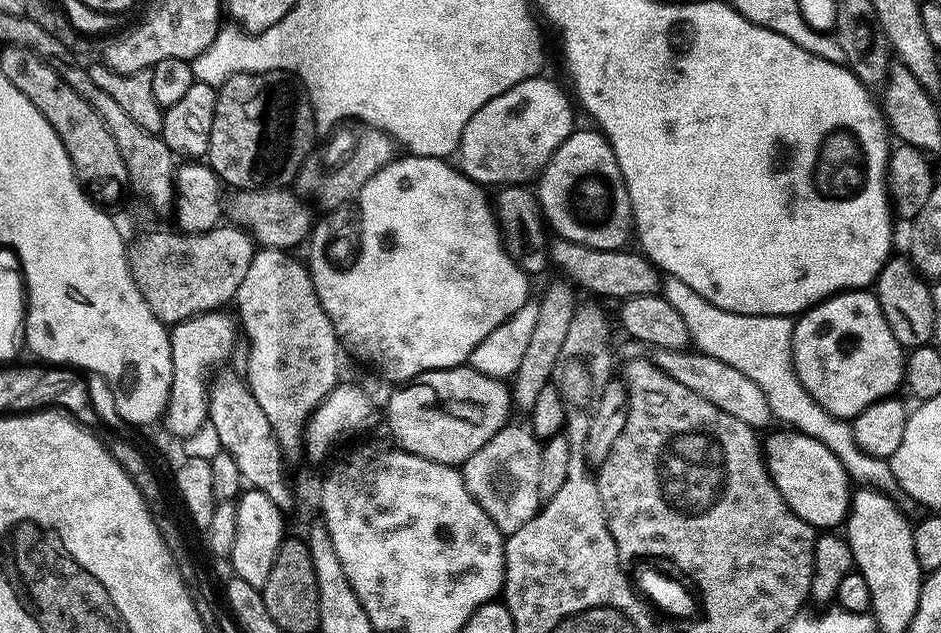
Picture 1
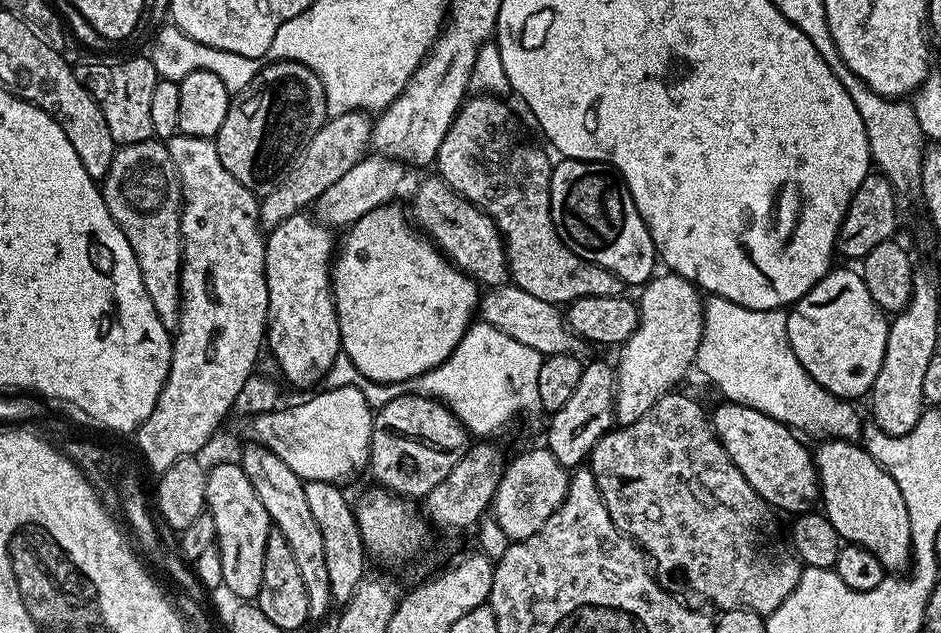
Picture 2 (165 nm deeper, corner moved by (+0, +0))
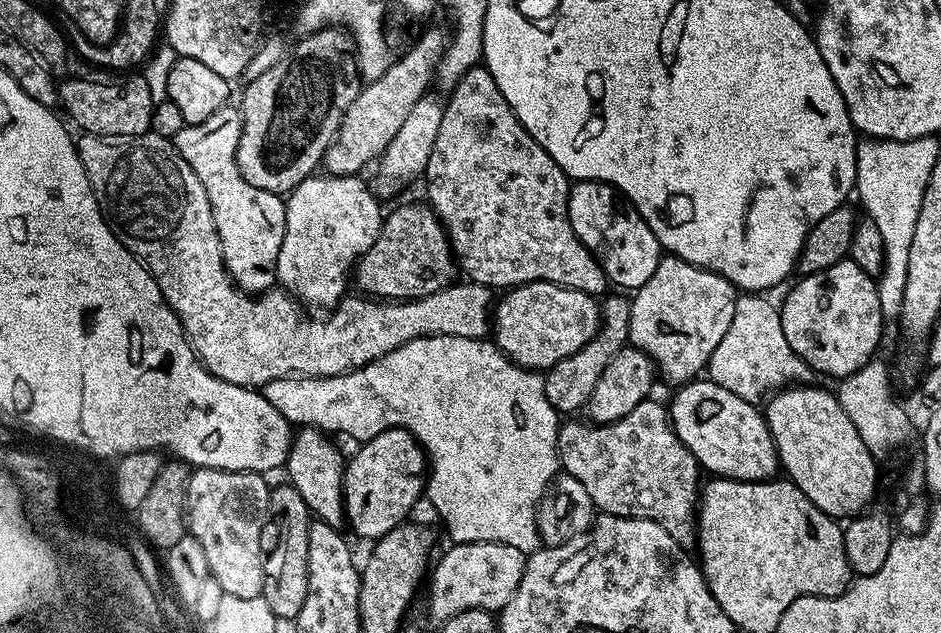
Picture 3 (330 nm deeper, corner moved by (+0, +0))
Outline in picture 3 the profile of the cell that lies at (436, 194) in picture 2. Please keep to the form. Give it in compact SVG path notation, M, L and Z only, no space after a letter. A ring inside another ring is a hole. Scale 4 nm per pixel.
M404 204L401 208L394 209L389 216L387 213L383 217L374 246L370 246L370 250L366 250L366 254L354 265L354 284L361 288L357 288L361 293L372 298L383 298L388 302L416 300L434 294L444 287L450 287L457 279L458 261L452 255L452 244L448 240L446 230L436 217L436 211L430 206L421 204Z

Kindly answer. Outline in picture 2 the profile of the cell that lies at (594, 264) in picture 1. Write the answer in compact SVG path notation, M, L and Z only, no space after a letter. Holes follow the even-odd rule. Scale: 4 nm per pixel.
M476 94L465 99L450 130L446 130L446 138L442 138L442 146L438 146L435 171L498 226L508 252L508 273L513 285L557 306L582 298L621 295L626 288L624 281L610 270L578 258L558 234L550 206L553 161L548 161L542 149L520 137L511 110L500 100L503 99L496 94Z

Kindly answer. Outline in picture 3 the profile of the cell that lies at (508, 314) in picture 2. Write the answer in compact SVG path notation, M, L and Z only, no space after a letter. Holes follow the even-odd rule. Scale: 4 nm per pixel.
M149 130L142 136L89 136L81 135L75 141L76 153L86 170L86 178L92 187L92 193L96 196L96 201L100 203L100 211L104 214L104 219L112 228L113 234L126 246L126 250L131 256L136 257L149 274L154 278L158 290L162 290L162 298L174 310L174 314L180 319L180 325L184 331L185 338L190 342L192 352L204 364L204 369L218 378L222 382L230 382L234 386L243 388L263 389L266 382L274 382L274 378L286 378L287 376L337 376L353 372L356 368L366 366L394 350L398 350L408 341L422 336L448 336L460 338L474 338L475 340L485 339L491 331L491 313L494 308L494 292L485 284L474 283L469 280L458 280L452 283L450 287L444 287L434 294L423 296L422 299L407 300L401 302L377 302L372 298L365 298L363 295L352 294L345 295L344 299L327 313L325 320L311 320L304 316L305 309L299 300L294 296L288 295L283 290L269 290L253 295L243 292L232 282L228 275L228 268L222 258L222 246L218 242L218 230L214 226L214 214L210 210L210 198L206 198L206 190L202 190L202 182L198 182L198 174L190 170L190 166L176 152L175 143L169 137L157 136L155 132Z

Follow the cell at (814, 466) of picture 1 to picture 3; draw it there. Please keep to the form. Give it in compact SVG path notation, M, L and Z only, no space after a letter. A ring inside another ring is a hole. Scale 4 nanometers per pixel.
M707 378L690 380L673 392L672 428L705 473L726 480L771 480L777 475L778 457L768 421L753 401L738 398Z

